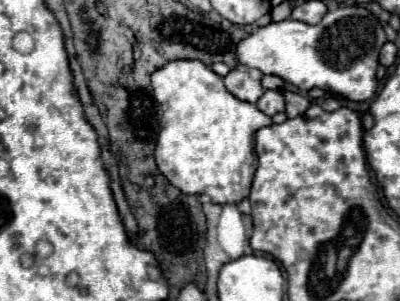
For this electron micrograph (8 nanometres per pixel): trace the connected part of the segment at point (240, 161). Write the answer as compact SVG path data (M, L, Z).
M174 60L152 74L152 90L158 102L158 144L154 150L158 170L166 180L184 194L206 194L210 202L238 204L250 194L256 172L254 136L260 128L270 126L270 116L262 114L254 104L232 96L222 78L200 60Z

